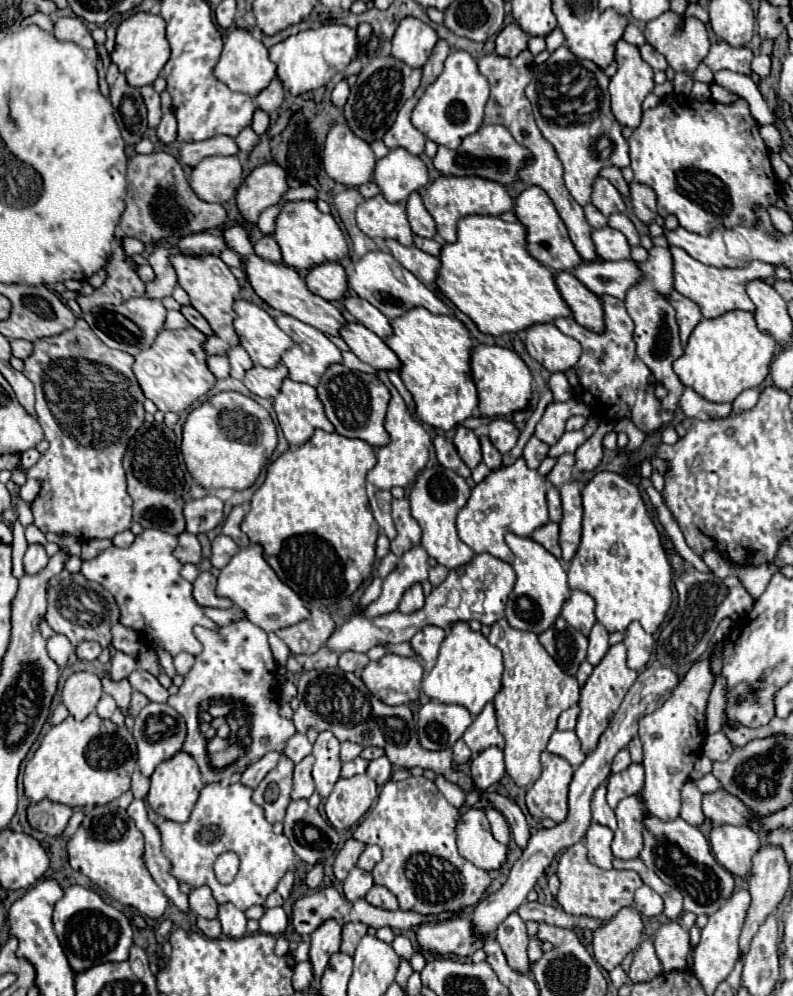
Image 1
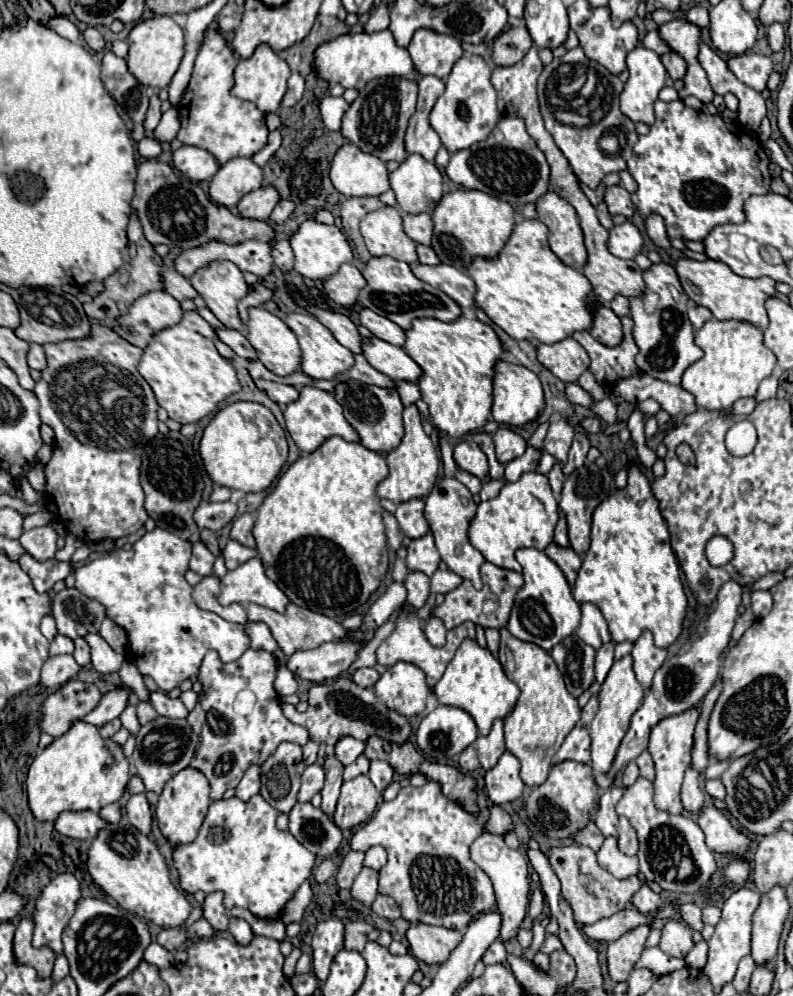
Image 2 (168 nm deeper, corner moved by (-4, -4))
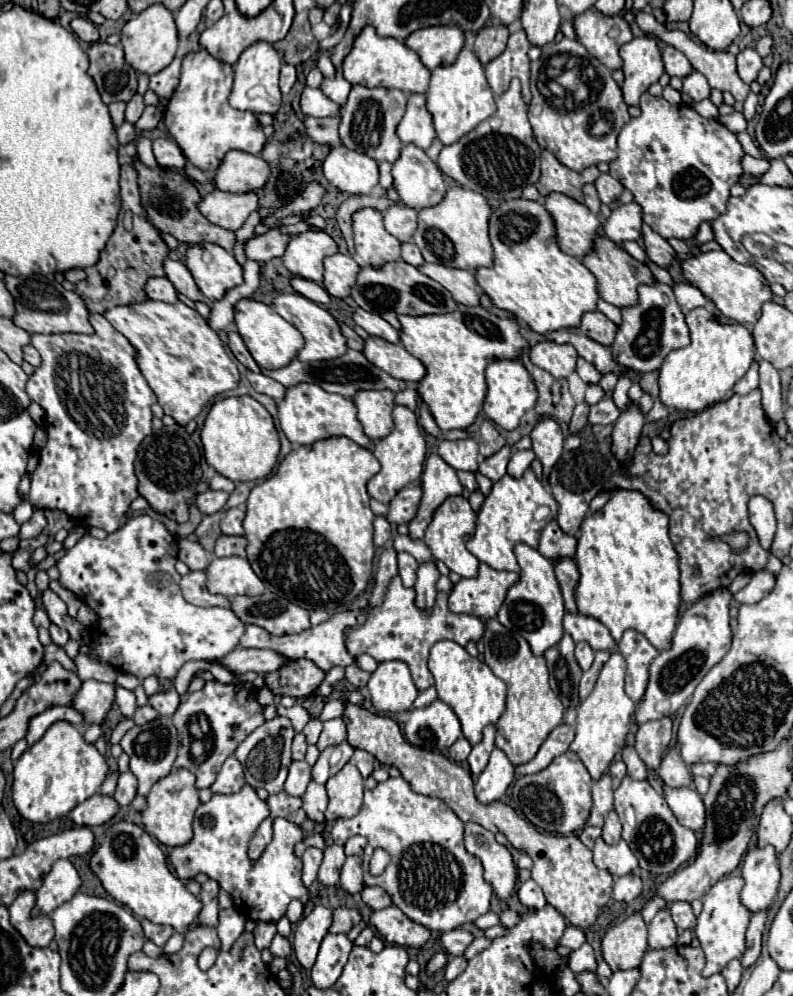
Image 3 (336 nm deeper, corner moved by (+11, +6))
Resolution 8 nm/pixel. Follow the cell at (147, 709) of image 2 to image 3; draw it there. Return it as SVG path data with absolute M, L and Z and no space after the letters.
M143 706L143 708L137 708L133 720L135 720L135 724L147 724L147 722L157 720L157 718L161 718L157 710L153 710L151 706Z

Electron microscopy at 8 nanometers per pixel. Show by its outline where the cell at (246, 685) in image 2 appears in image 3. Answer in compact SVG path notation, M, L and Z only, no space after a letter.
M207 682L203 690L191 692L173 714L173 724L179 734L179 754L173 768L191 770L197 776L197 788L209 788L221 764L263 722L263 708L255 700L255 692L249 684Z

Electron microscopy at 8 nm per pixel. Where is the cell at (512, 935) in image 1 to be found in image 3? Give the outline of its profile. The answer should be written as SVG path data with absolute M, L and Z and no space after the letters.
M467 822L465 826L465 848L483 862L485 880L489 880L497 898L509 898L517 882L517 868L511 852L497 844L493 832L475 822Z

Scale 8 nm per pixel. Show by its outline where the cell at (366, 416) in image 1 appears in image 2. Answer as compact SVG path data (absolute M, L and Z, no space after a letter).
M344 380L344 382L338 382L334 386L332 394L334 394L336 402L344 408L344 418L358 432L360 444L364 448L386 454L386 452L394 450L400 444L400 440L404 436L404 428L402 428L402 410L404 410L404 406L402 406L400 396L398 396L396 390Z

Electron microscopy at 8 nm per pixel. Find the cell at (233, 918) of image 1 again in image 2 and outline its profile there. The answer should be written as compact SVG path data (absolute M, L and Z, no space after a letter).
M230 916L230 926L228 926L228 932L230 932L230 934L234 936L234 940L236 940L238 944L242 944L242 946L250 944L250 940L254 938L250 924L248 924L246 920L242 920L242 918L234 918L234 916Z

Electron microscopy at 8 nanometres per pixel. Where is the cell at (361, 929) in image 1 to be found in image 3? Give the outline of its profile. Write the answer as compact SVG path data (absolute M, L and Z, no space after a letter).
M337 908L333 910L333 924L329 928L329 932L333 934L347 934L349 930L361 922L361 916L357 910L351 910L351 908Z

